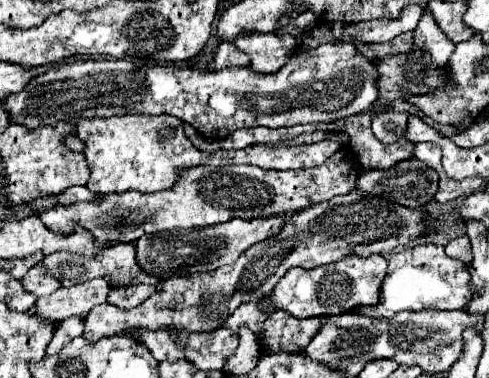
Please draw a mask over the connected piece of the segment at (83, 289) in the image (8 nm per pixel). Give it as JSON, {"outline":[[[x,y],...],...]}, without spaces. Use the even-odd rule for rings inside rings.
{"outline":[[[87,280],[71,288],[59,288],[49,296],[39,298],[35,304],[35,314],[41,318],[51,318],[55,322],[61,322],[69,316],[87,318],[93,306],[107,302],[107,294],[109,284],[105,284],[105,280]]]}

